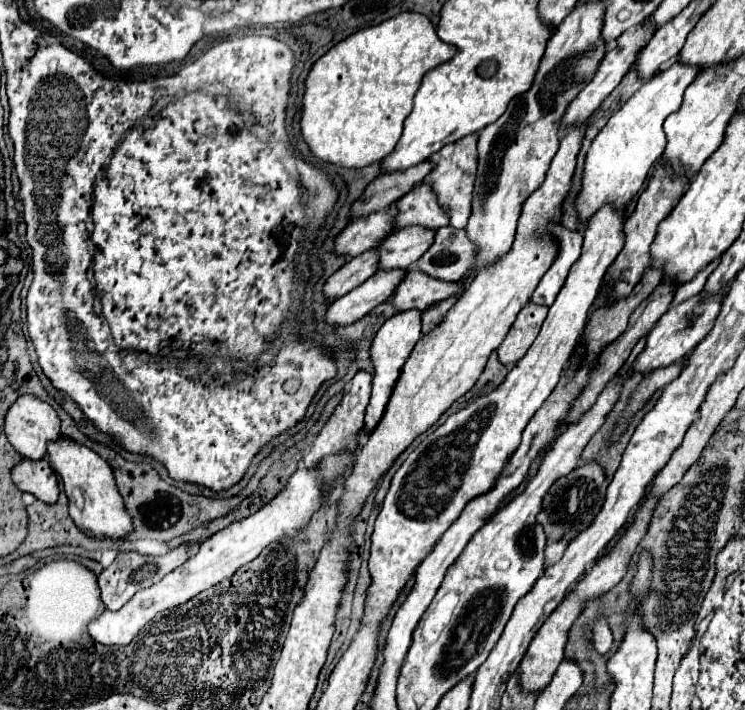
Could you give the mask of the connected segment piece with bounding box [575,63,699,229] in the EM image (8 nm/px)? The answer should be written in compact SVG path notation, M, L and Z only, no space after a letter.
M679 63L671 65L665 73L655 75L653 79L643 83L641 89L635 91L635 95L597 133L587 151L581 189L575 197L581 229L587 227L589 219L597 213L597 209L601 209L601 205L613 205L617 211L621 211L643 189L649 169L661 159L661 153L665 149L663 121L671 113L679 111L683 103L683 93L693 83L697 73L699 71L693 67L683 67Z

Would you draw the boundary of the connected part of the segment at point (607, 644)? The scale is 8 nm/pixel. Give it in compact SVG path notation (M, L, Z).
M597 621L593 625L593 639L595 639L595 647L597 647L599 653L607 653L611 649L613 637L611 637L609 625L605 621Z

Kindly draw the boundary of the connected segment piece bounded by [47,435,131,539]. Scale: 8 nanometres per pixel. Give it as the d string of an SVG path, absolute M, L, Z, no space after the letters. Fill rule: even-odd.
M59 437L57 441L49 441L47 457L51 467L61 475L65 493L69 497L69 513L77 525L81 525L87 533L105 539L121 539L131 531L129 515L125 513L121 495L117 493L117 485L113 481L111 467L105 459L101 459L93 449L75 443L69 437Z

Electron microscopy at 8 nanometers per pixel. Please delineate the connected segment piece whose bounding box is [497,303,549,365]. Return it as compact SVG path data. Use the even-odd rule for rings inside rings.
M527 303L519 311L505 341L497 349L499 361L503 365L517 363L527 353L527 349L531 347L531 343L539 335L539 329L547 317L547 311L549 311L547 305L533 305L533 303Z

